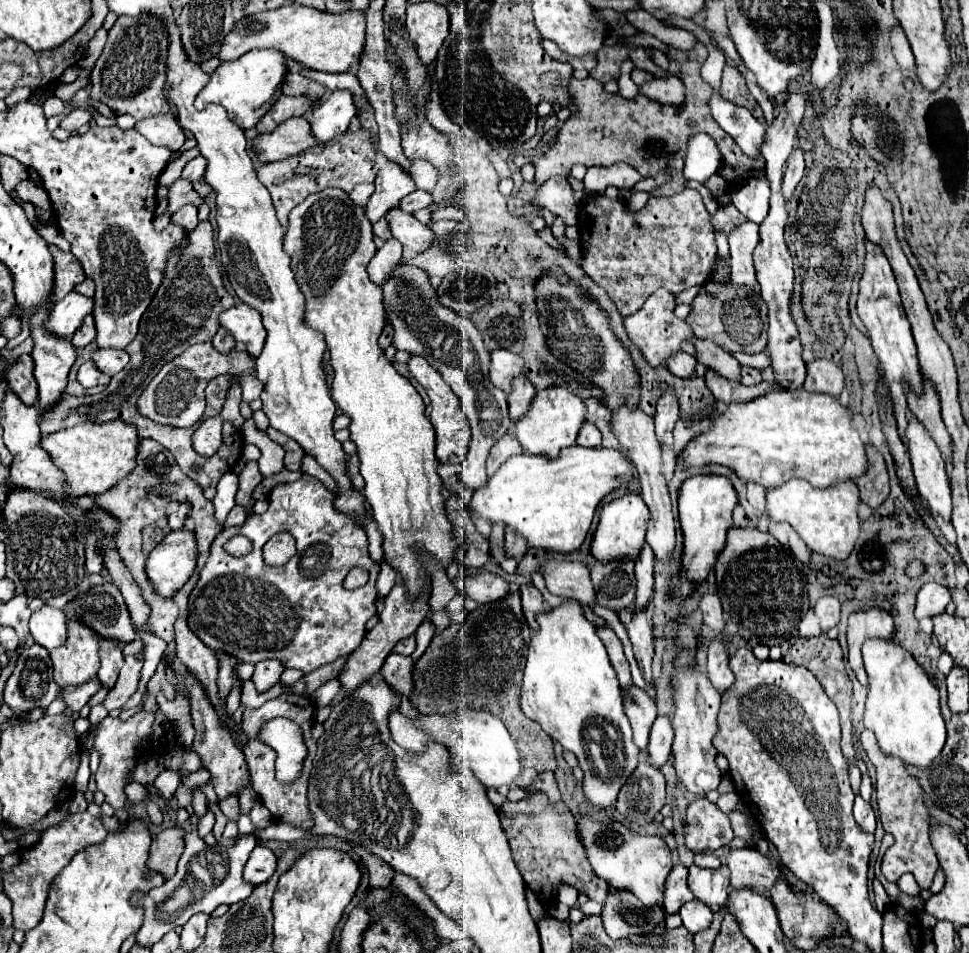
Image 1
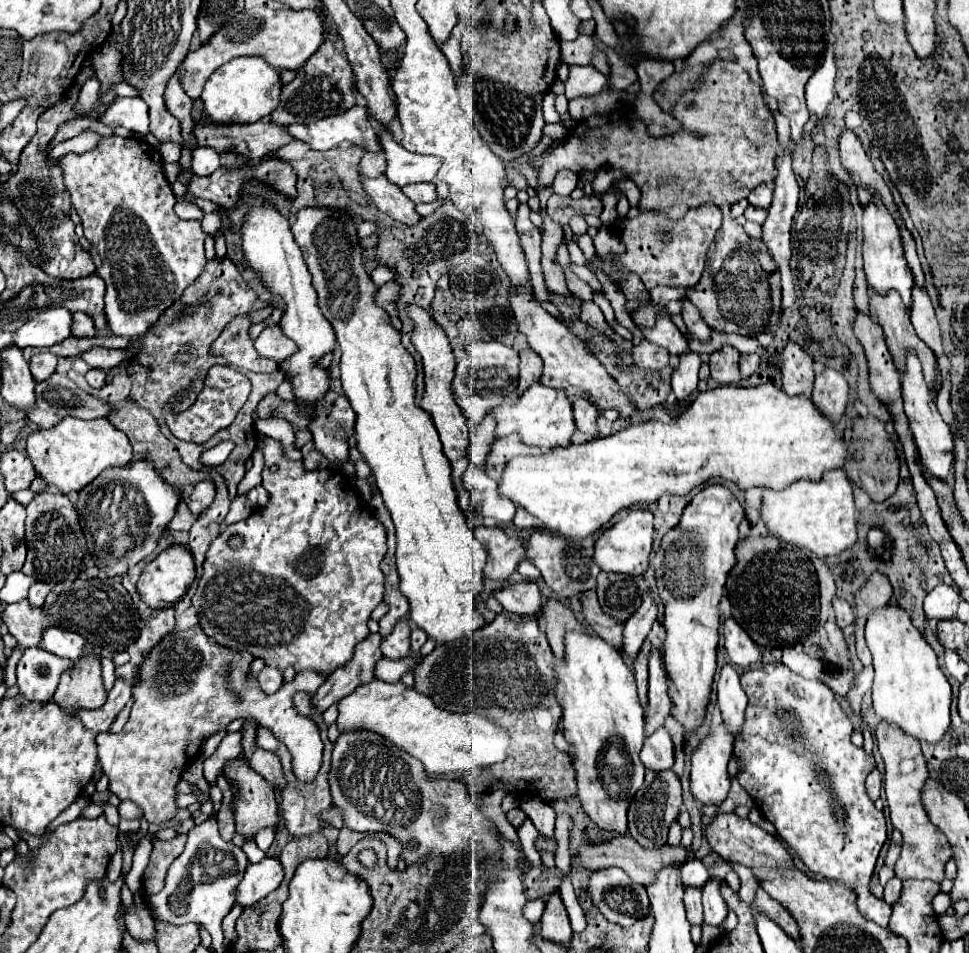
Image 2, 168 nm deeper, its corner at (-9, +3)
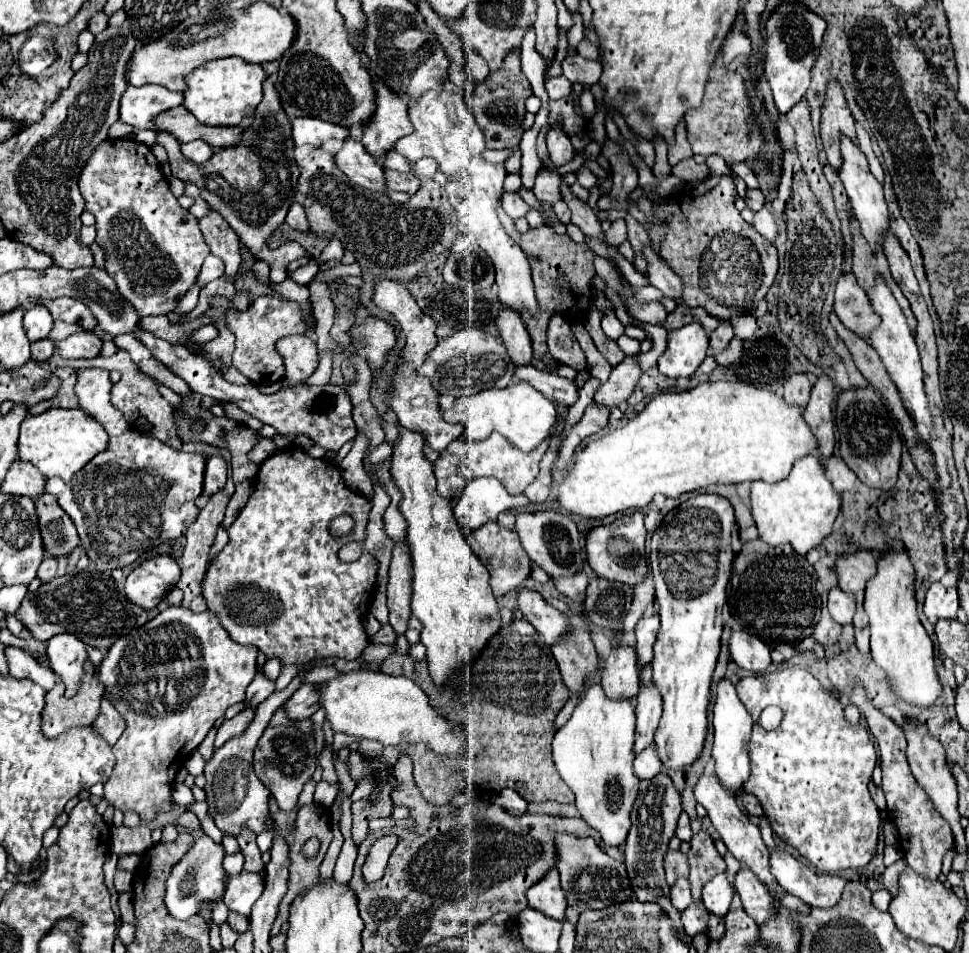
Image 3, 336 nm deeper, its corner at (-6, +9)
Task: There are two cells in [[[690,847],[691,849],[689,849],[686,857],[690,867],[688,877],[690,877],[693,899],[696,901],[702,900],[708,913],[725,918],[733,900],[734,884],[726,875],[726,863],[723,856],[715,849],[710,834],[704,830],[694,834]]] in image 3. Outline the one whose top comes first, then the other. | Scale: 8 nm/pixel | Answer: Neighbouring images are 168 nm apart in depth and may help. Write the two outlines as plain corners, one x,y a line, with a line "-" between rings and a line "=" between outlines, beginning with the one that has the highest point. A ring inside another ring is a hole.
704,830
694,834
690,847
686,854
690,867
688,877
690,877
693,899
700,901
703,885
715,875
726,872
726,863
723,856
715,849
710,834
=
726,872
712,877
702,888
702,903
707,912
716,917
725,918
730,909
734,895
733,881
728,879

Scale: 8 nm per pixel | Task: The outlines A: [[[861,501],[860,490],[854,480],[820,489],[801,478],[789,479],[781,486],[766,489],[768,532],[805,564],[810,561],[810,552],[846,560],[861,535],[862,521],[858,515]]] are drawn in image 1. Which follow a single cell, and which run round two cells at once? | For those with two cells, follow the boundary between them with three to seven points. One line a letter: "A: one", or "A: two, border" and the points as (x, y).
A: two, border (769, 517), (777, 521), (786, 521), (810, 551)

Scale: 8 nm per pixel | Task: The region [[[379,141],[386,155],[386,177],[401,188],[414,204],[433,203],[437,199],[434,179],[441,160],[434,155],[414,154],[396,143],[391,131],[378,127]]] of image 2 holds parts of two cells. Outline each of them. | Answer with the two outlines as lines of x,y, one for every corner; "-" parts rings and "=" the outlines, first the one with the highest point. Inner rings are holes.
384,126
378,127
379,141
386,155
386,177
398,188
422,183
433,182
441,167
441,160
434,155
414,154
406,151
402,144
396,143
391,131
=
433,182
414,183
401,188
401,191
414,204
433,203
438,200

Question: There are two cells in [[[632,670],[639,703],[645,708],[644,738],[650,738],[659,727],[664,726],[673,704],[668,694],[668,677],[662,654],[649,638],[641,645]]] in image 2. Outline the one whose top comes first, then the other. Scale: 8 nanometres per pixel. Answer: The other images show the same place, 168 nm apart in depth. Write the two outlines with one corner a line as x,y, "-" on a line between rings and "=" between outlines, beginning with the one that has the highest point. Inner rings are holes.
646,638
644,644
641,645
640,652
638,653
636,660
633,662
632,670
637,686
637,694
639,697
639,703
642,708
646,708
648,705
648,687
649,687
649,657
653,649
653,643
649,638
=
656,646
651,651
648,667
648,705
644,713
644,738
650,738
659,727
664,726
664,720
670,715
673,705
668,694
668,677
664,670
662,654

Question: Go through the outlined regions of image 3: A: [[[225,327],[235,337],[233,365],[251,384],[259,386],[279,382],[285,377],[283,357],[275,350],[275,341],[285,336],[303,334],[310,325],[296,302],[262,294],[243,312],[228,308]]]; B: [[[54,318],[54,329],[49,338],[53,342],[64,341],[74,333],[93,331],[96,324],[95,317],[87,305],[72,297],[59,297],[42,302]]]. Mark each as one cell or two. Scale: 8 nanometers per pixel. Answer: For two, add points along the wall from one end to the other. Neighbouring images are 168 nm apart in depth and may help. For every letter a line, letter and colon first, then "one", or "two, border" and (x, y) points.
A: one
B: two, border (54, 320), (59, 319), (68, 323), (75, 323), (88, 330)

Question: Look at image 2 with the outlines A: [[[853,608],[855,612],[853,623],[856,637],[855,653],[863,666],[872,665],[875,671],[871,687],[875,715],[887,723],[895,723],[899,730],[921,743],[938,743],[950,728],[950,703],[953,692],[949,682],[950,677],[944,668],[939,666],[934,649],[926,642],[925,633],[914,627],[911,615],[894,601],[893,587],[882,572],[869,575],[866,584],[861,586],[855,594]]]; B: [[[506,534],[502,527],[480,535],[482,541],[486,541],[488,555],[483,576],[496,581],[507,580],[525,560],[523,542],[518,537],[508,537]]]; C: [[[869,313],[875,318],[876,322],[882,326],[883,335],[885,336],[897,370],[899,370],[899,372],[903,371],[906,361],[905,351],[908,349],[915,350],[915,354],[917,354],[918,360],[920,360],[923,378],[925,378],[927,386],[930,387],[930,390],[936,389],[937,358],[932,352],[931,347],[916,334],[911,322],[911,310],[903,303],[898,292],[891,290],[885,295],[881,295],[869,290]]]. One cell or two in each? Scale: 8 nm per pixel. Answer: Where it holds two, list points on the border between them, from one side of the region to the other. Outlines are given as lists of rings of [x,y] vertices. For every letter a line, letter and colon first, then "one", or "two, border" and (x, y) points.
A: two, border (894, 602), (873, 609), (866, 617), (864, 638), (872, 664)
B: one
C: one

